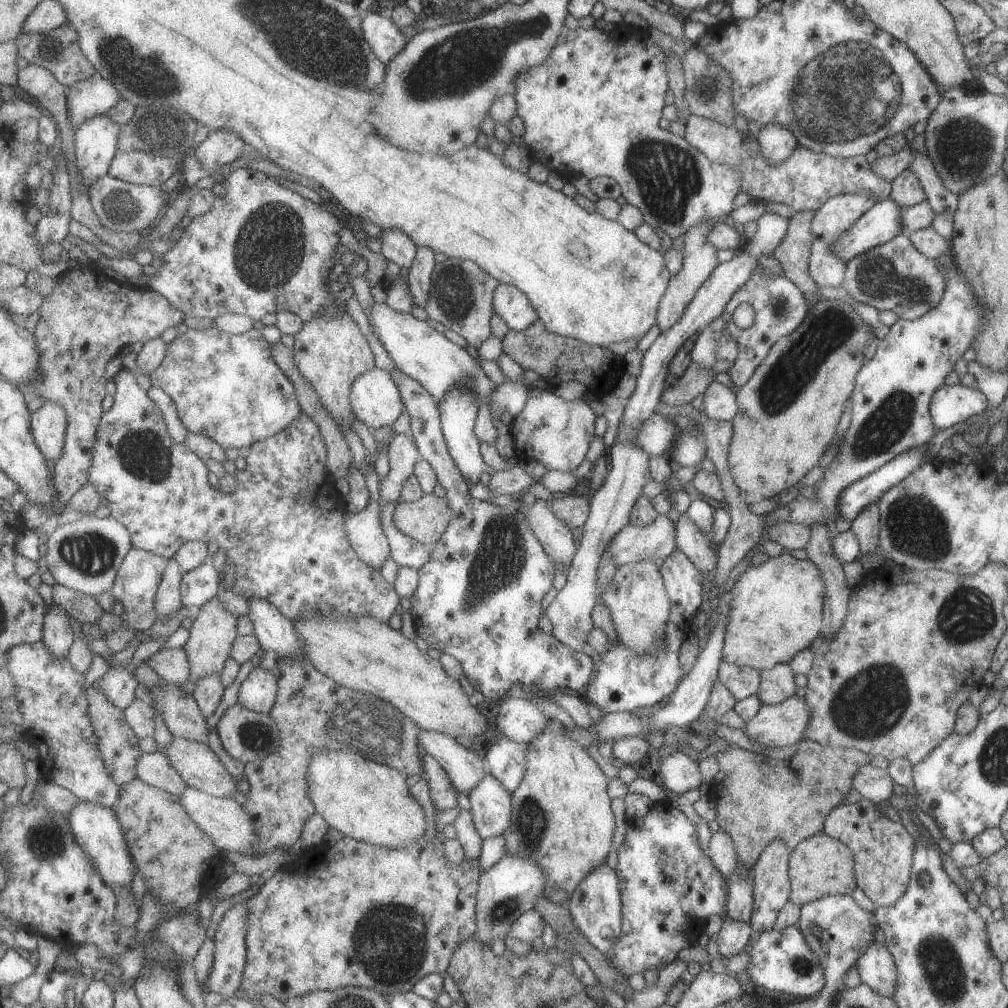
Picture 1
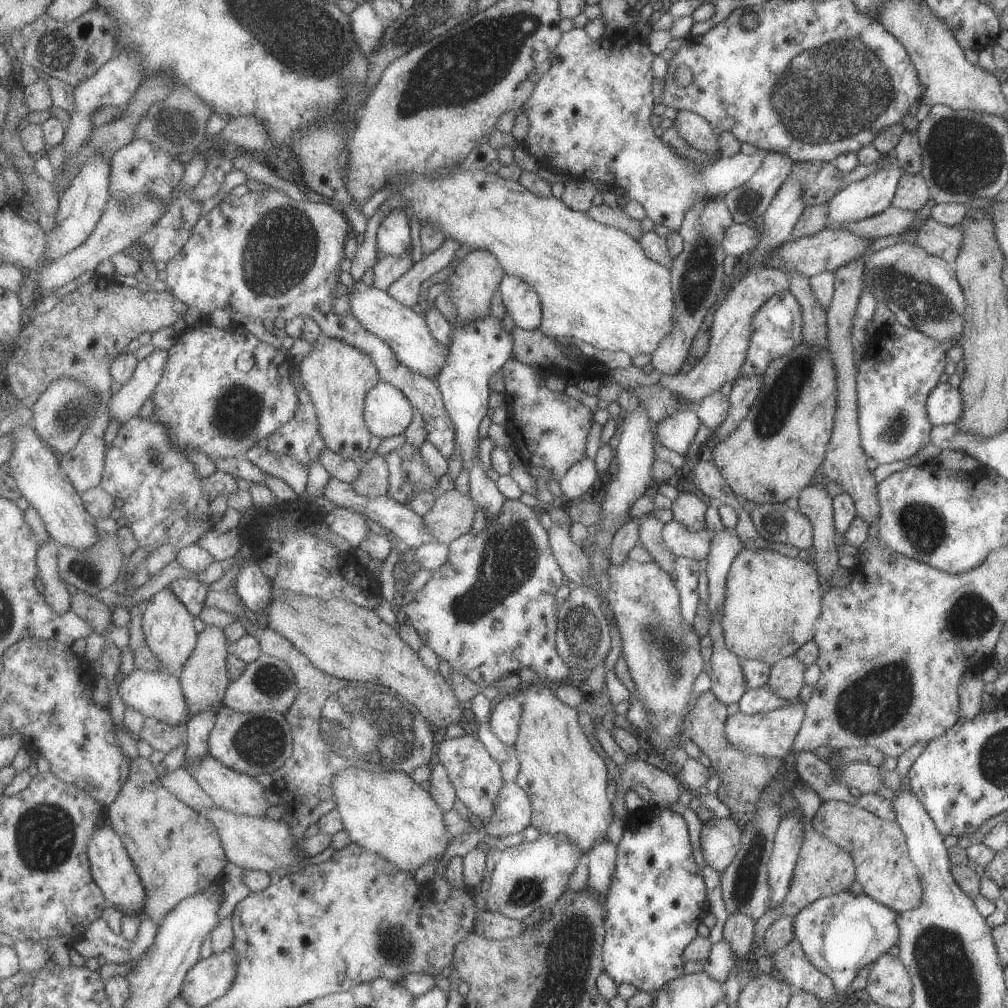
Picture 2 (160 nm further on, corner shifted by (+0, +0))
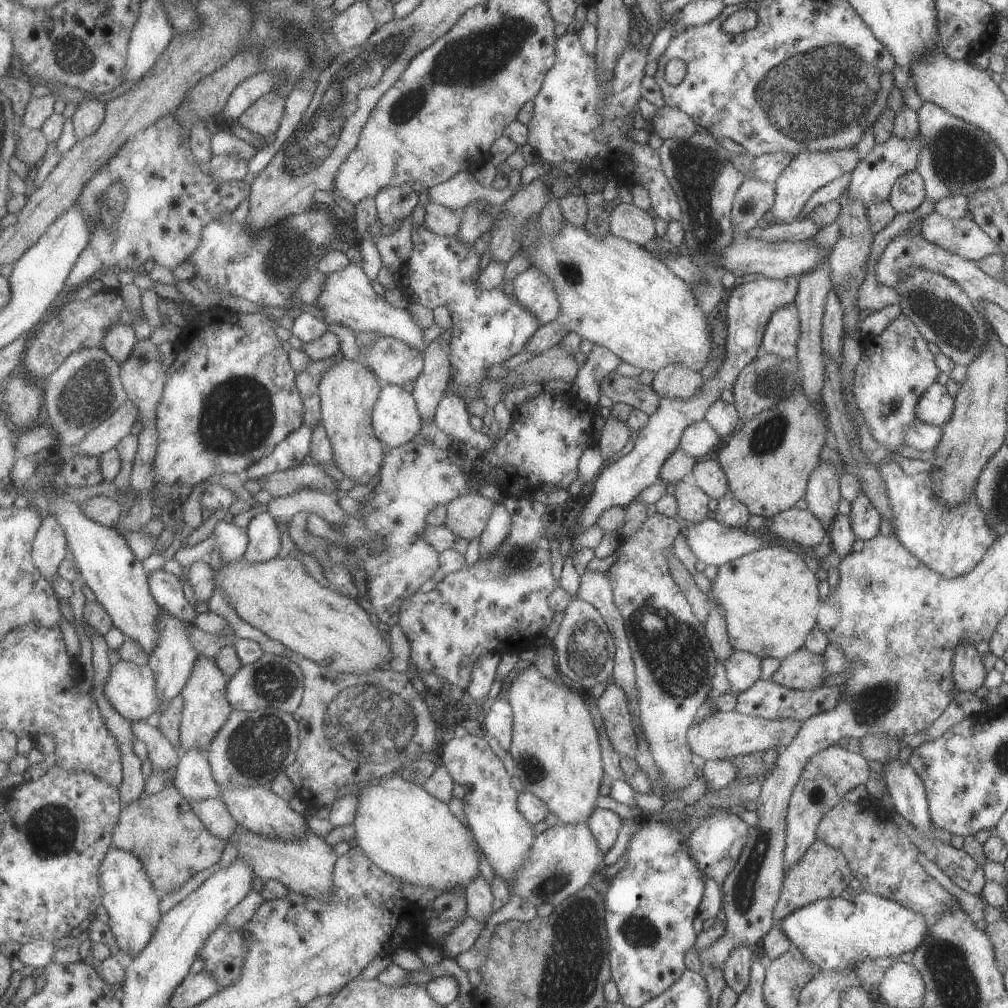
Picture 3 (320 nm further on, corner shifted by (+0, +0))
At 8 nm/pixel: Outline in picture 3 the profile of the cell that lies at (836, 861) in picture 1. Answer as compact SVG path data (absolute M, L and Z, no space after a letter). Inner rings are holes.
M817 838L795 864L784 870L779 896L773 907L772 920L781 920L794 910L816 900L839 897L839 894L848 887L851 878L852 874L843 854Z

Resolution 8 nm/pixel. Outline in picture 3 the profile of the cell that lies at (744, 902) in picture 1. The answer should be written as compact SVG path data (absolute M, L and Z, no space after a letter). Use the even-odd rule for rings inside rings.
M737 947L726 958L722 970L725 984L738 995L745 990L750 978L752 952L750 947Z

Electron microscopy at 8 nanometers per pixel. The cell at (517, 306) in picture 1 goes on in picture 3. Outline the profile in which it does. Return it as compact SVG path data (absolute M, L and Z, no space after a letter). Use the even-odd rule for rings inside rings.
M531 267L513 280L515 296L531 309L538 323L550 323L558 318L560 302L552 280L538 268Z

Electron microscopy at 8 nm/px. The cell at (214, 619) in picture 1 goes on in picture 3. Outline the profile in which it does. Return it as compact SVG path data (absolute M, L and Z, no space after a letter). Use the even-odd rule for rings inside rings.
M200 655L196 660L193 674L181 694L185 700L184 713L179 724L183 752L192 748L209 752L218 732L227 724L235 711L228 699L228 682L228 676L219 668L216 660Z

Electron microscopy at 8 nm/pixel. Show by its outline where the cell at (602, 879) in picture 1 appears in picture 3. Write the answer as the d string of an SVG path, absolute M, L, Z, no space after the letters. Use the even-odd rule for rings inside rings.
M599 807L593 809L593 812L586 818L585 824L594 834L596 843L604 854L611 848L622 821L616 813Z

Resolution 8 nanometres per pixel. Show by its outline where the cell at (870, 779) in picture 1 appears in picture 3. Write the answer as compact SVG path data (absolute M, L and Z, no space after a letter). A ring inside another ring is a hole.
M835 743L823 747L823 750L813 754L803 765L786 810L783 872L795 864L807 847L816 841L816 828L823 815L829 812L836 802L843 799L843 794L848 790L866 782L869 768L865 761L863 756L849 752Z

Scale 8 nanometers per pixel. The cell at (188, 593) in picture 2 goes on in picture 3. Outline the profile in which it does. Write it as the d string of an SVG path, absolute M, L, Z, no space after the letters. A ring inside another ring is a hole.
M157 569L148 576L151 592L165 611L182 621L193 623L198 612L185 596L182 578Z

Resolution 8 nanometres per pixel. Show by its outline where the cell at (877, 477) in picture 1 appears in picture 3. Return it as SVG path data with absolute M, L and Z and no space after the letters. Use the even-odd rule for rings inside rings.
M839 499L837 512L826 528L826 540L831 544L833 552L841 559L852 552L851 544L855 542L856 538L855 533L851 530L849 511L850 502Z

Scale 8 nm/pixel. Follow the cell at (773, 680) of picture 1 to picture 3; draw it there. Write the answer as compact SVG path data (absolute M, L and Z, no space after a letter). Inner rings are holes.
M801 647L779 661L778 669L770 679L788 689L811 690L823 685L823 680L830 674L825 667L822 654L813 654Z

